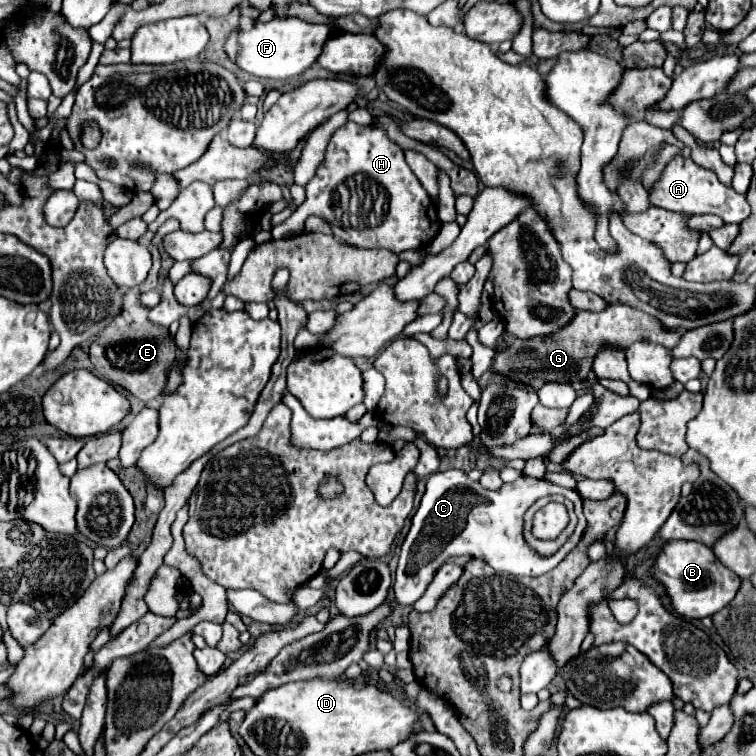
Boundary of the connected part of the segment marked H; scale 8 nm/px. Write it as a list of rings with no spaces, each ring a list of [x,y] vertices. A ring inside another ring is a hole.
[[[346,122],[340,126],[324,152],[324,160],[320,162],[316,176],[306,184],[306,200],[302,206],[298,206],[283,223],[276,225],[272,230],[274,238],[280,238],[286,232],[298,232],[304,229],[306,218],[314,214],[324,218],[330,226],[336,238],[344,240],[350,246],[358,248],[386,248],[390,252],[404,252],[404,250],[422,250],[426,248],[438,234],[442,222],[436,214],[436,204],[420,184],[420,180],[414,176],[410,166],[404,160],[404,150],[392,142],[384,128],[372,124],[372,126],[360,126],[356,122]]]

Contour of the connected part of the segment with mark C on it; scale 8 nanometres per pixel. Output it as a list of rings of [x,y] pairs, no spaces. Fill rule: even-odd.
[[[462,470],[436,472],[426,482],[426,492],[422,496],[420,508],[412,518],[412,528],[400,550],[400,560],[398,560],[396,580],[394,580],[396,602],[400,606],[410,606],[424,594],[428,582],[432,582],[434,578],[434,572],[440,568],[440,564],[444,564],[450,558],[450,538],[452,538],[452,552],[454,552],[452,556],[480,558],[498,572],[538,578],[554,570],[568,556],[568,552],[576,548],[584,528],[586,528],[586,518],[582,514],[580,494],[576,490],[566,490],[528,476],[522,476],[512,484],[502,484],[498,490],[486,490],[478,482],[472,482]],[[548,494],[562,494],[568,500],[572,500],[576,508],[578,524],[574,534],[556,554],[542,556],[528,546],[528,542],[524,540],[522,526],[524,526],[524,512],[538,498]]]

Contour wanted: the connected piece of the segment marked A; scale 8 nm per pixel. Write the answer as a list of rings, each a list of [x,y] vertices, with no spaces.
[[[682,154],[674,156],[666,168],[662,170],[658,182],[650,190],[650,204],[664,208],[664,210],[674,210],[674,212],[688,212],[688,214],[716,214],[728,224],[740,224],[750,216],[750,204],[744,194],[734,192],[732,188],[724,186],[716,174],[708,168],[702,168],[692,162],[692,158],[684,158]]]

